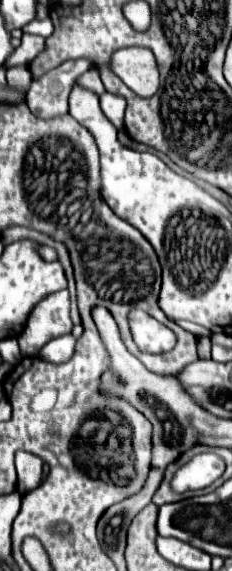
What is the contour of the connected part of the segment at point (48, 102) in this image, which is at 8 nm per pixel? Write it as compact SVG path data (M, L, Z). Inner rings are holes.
M88 58L62 62L58 68L34 78L26 94L26 104L36 116L50 118L68 112L68 90L86 70L92 68Z

